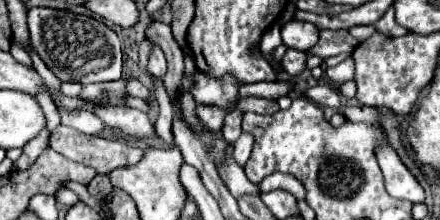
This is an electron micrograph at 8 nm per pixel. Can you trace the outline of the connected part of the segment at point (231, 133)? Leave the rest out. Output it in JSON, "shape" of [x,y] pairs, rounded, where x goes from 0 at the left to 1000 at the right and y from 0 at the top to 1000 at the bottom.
{"shape":[[[530,495],[516,541],[511,541],[511,568],[507,568],[507,623],[516,650],[534,650],[548,614],[548,550],[552,550],[552,514]]]}

